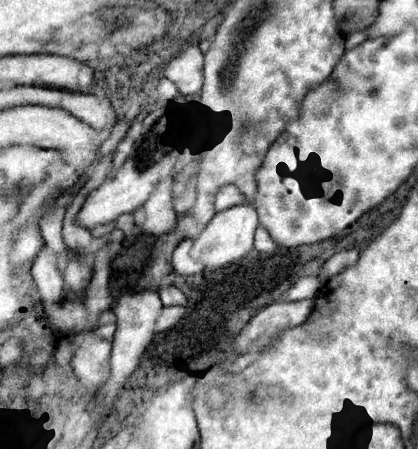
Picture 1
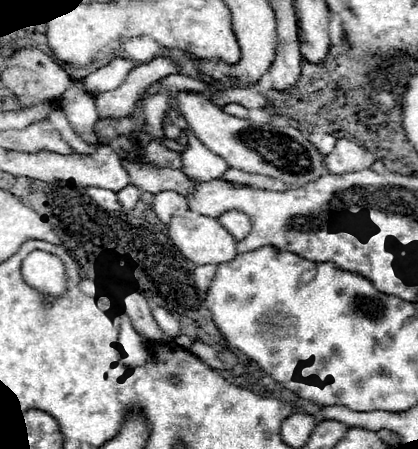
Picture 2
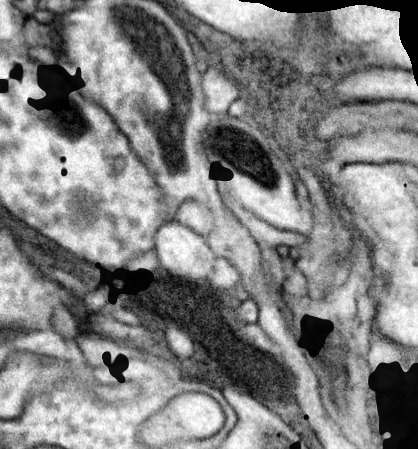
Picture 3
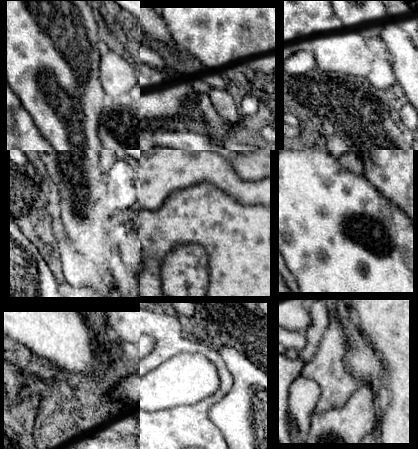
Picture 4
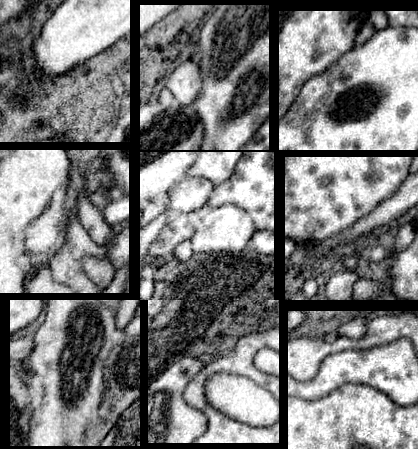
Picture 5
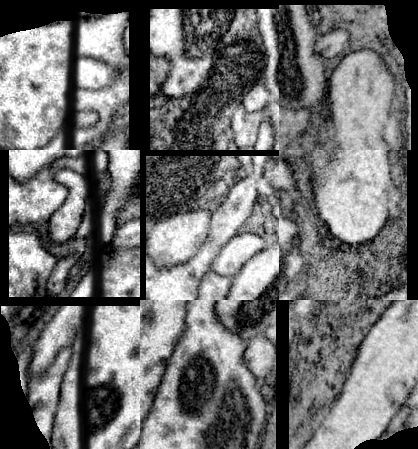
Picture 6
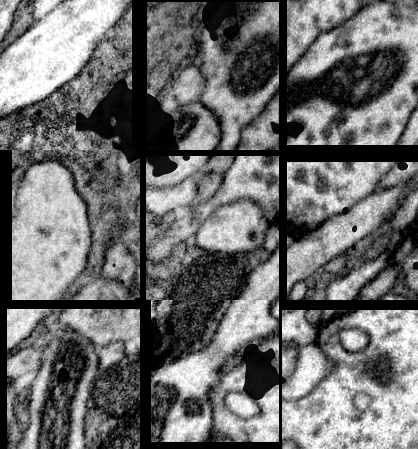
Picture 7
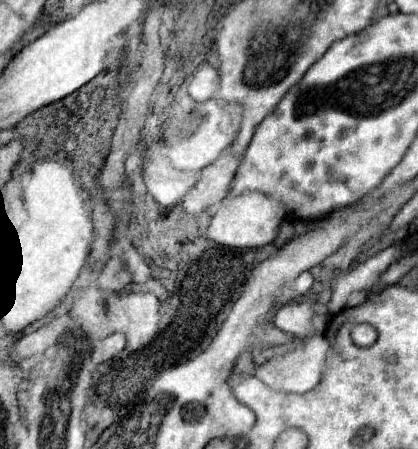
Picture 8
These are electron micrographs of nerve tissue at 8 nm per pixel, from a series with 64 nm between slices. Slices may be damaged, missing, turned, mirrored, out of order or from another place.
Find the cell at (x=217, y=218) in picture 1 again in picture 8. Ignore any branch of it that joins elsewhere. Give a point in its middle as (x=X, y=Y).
(x=252, y=219)

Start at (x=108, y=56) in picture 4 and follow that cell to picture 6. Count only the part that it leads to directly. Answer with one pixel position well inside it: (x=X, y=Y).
(x=259, y=355)

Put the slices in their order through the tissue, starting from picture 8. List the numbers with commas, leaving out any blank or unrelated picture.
8, 7, 6, 5, 4, 3, 2, 1

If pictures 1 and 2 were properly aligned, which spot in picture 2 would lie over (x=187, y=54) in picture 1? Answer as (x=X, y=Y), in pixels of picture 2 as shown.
(x=365, y=152)

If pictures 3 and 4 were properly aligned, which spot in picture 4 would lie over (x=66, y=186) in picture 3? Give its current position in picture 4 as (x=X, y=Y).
(x=232, y=15)

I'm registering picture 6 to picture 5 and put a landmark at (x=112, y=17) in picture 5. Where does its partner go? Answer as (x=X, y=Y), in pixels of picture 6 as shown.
(x=366, y=382)

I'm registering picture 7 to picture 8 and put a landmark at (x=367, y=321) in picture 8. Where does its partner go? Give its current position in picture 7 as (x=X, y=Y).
(x=358, y=327)

